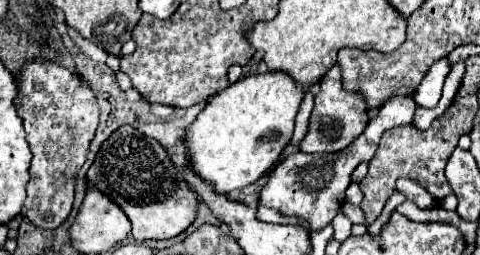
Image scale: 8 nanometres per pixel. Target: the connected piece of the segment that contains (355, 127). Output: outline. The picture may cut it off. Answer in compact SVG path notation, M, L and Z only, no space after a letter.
M335 64L325 78L321 80L321 90L315 96L315 108L311 112L311 120L309 120L309 132L303 138L299 150L301 152L341 152L345 150L355 138L359 138L365 130L365 126L369 124L369 116L367 116L367 102L359 92L347 92L343 88L343 80L341 80L341 70Z

